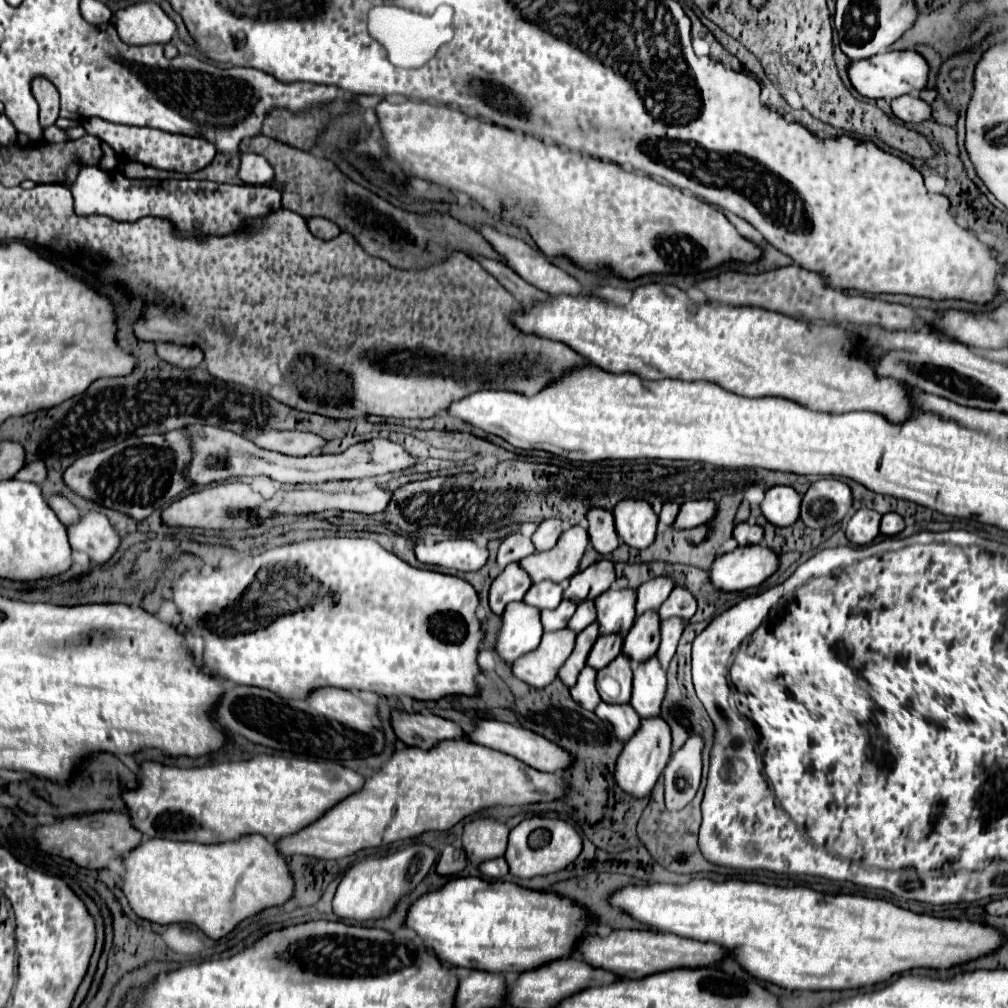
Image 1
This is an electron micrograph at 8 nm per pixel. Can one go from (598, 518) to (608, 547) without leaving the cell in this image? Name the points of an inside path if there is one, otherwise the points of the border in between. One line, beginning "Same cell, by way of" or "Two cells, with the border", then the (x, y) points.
Same cell, by way of (595, 534)

